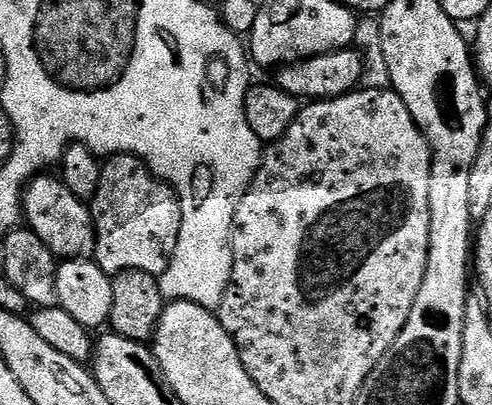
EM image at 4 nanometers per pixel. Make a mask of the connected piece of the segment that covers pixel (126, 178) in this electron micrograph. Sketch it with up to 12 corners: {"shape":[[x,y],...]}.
{"shape":[[131,154],[107,157],[90,201],[107,276],[170,266],[173,188]]}

